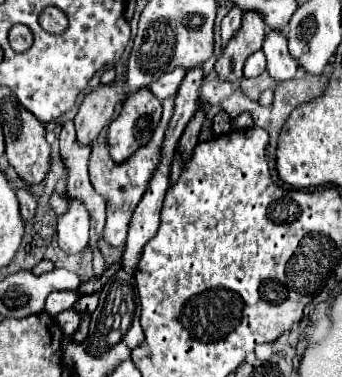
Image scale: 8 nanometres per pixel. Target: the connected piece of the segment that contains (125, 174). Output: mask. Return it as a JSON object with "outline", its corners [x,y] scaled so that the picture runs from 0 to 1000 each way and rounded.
{"outline":[[[491,257],[480,268],[480,300],[474,300],[474,321],[468,332],[456,337],[444,369],[433,374],[433,385],[409,390],[386,416],[374,416],[368,427],[357,432],[339,432],[327,416],[322,416],[322,401],[316,401],[316,379],[281,379],[269,385],[269,406],[263,406],[263,432],[257,432],[257,454],[263,454],[263,485],[269,496],[281,501],[281,512],[292,512],[304,528],[310,528],[310,597],[304,597],[304,613],[298,613],[298,629],[345,655],[368,639],[368,618],[374,618],[374,592],[386,581],[386,565],[404,544],[404,533],[415,528],[415,517],[427,512],[433,501],[433,485],[444,475],[444,459],[456,454],[456,443],[468,438],[468,422],[474,422],[474,374],[480,374],[480,353],[485,353],[485,337],[503,316],[503,300],[509,300],[509,257]]]}

